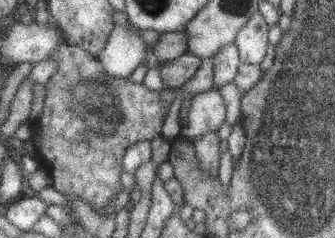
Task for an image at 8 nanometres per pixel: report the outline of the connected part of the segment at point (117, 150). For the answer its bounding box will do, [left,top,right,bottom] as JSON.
[32,43,175,219]

